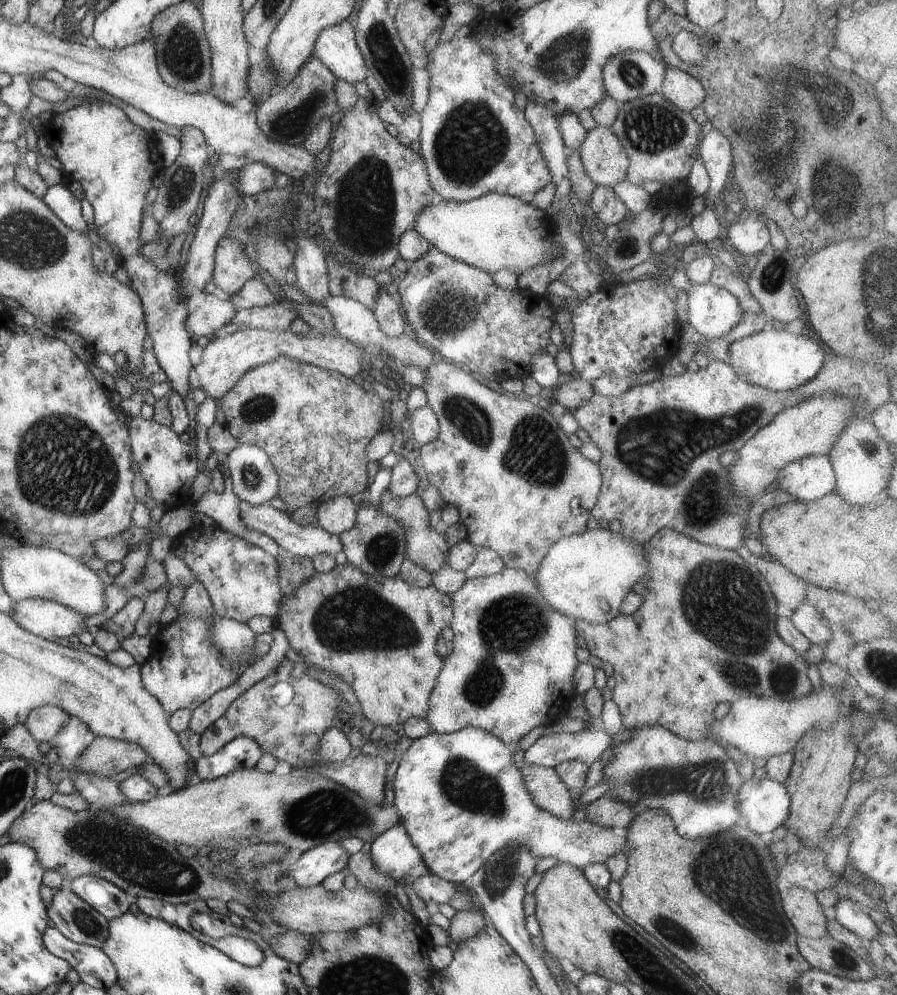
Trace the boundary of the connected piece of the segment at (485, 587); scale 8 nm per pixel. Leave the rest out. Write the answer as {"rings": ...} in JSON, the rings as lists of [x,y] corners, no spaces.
{"rings":[[[508,567],[490,576],[467,578],[466,582],[451,597],[453,600],[453,619],[451,622],[451,628],[454,632],[453,647],[446,659],[443,660],[442,670],[437,676],[435,687],[429,698],[429,713],[426,718],[429,720],[432,732],[451,733],[466,727],[474,727],[487,730],[500,740],[503,740],[504,744],[513,747],[536,726],[546,726],[567,716],[573,698],[576,696],[572,676],[574,676],[576,667],[579,664],[576,659],[576,648],[578,647],[576,645],[576,636],[578,634],[575,624],[577,618],[561,615],[561,612],[551,609],[551,606],[537,589],[534,575]]]}

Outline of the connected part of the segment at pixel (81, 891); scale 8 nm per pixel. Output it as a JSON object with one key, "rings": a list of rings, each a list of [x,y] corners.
{"rings":[[[90,875],[76,877],[70,890],[107,919],[115,919],[130,910],[136,897],[107,880]]]}

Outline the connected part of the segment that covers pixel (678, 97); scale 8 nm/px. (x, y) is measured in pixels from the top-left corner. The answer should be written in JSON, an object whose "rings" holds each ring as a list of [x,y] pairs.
{"rings":[[[670,66],[666,69],[660,92],[683,111],[691,111],[702,104],[707,96],[699,79]]]}

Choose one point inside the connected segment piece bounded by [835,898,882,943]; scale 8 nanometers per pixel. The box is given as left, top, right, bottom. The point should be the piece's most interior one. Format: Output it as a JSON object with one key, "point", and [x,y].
{"point":[848,913]}

